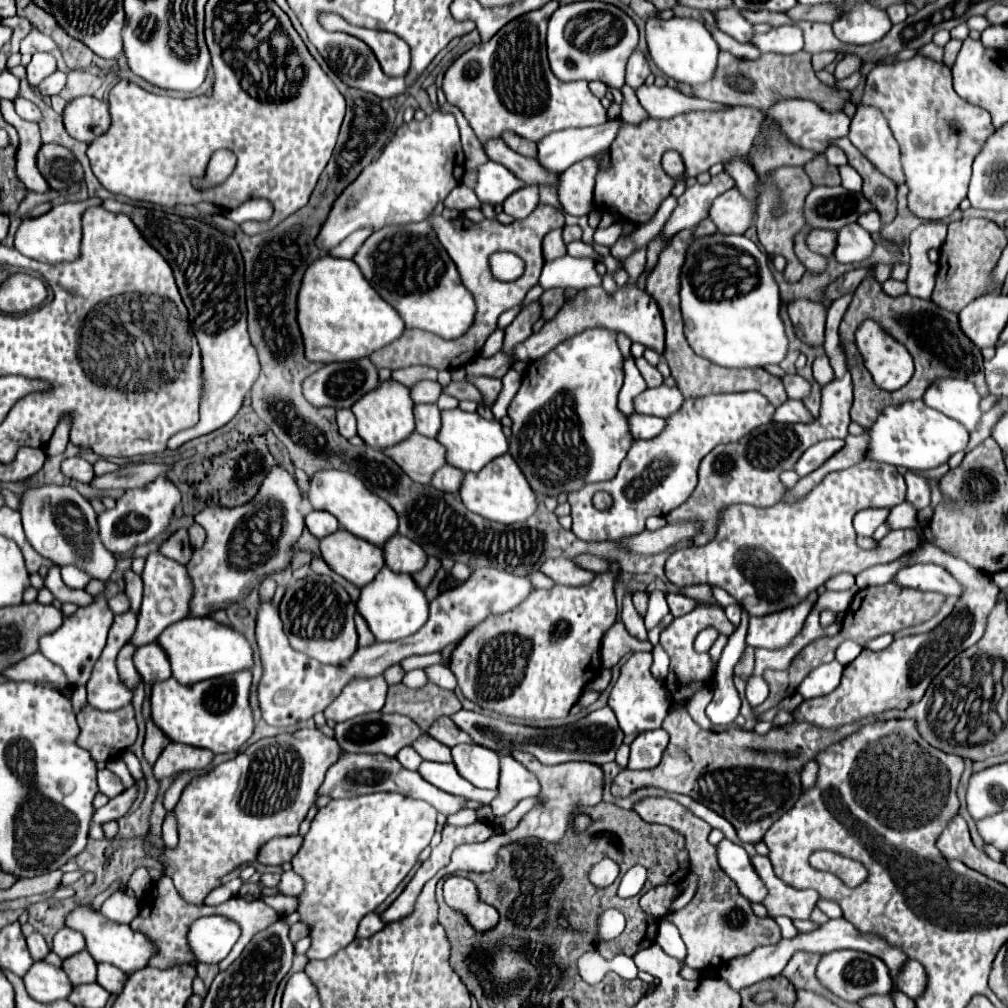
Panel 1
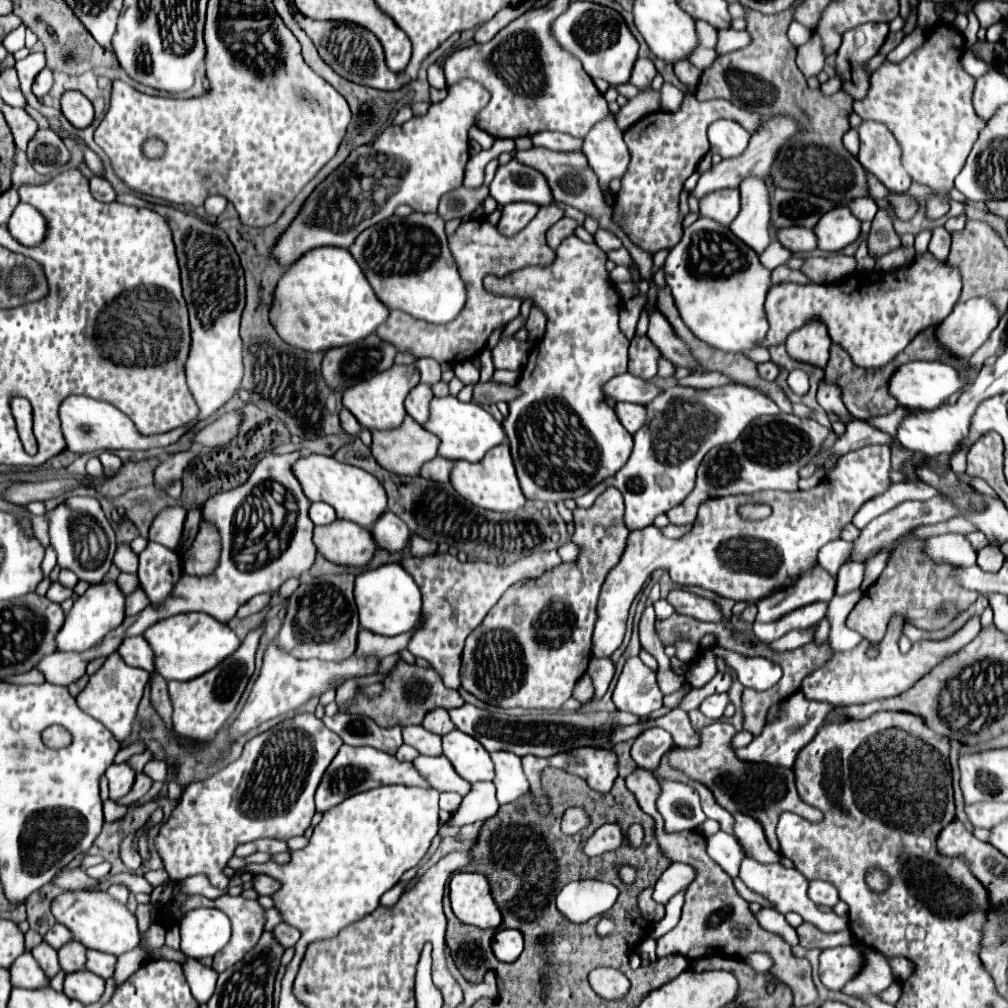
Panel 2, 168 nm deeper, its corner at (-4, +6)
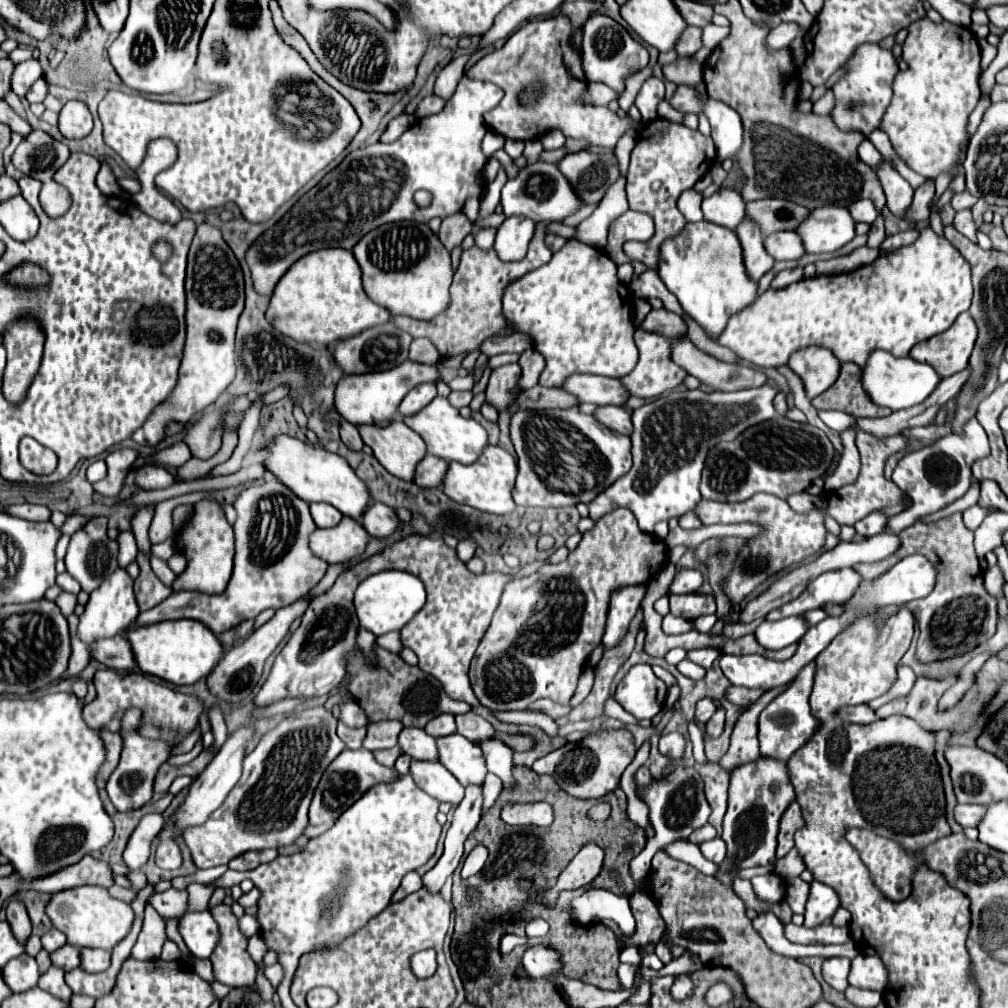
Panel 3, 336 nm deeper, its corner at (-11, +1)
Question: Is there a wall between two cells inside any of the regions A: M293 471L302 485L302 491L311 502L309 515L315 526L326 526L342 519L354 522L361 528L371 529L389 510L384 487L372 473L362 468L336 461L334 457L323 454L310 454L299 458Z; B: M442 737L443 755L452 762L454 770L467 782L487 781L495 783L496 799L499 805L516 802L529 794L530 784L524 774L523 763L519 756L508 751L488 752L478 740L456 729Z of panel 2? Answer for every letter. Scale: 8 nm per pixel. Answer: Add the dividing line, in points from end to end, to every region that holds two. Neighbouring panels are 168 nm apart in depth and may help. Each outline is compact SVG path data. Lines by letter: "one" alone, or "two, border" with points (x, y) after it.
A: two, border (311, 503), (313, 501), (328, 503), (338, 518)
B: two, border (491, 753), (490, 757), (494, 766), (493, 781)

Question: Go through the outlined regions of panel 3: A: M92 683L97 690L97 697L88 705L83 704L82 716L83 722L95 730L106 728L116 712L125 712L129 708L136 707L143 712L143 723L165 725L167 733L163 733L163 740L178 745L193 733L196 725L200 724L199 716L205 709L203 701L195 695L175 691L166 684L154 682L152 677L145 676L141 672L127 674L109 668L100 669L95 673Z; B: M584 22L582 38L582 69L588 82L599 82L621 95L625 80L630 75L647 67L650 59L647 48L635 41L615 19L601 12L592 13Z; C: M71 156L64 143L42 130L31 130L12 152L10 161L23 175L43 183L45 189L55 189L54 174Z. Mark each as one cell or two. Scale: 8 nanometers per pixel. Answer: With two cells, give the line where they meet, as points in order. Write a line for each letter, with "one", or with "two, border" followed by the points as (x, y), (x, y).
A: one
B: one
C: one

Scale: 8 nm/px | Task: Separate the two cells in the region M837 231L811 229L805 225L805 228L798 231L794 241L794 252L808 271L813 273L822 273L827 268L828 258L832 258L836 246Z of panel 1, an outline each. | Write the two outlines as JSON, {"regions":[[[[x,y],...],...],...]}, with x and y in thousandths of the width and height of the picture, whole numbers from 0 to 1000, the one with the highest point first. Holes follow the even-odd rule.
{"regions":[[[[799,223],[799,226],[792,229],[788,239],[788,250],[800,268],[807,269],[807,271],[815,271],[820,266],[821,256],[809,252],[802,247],[799,236],[804,227],[804,224]]],[[[804,227],[801,230],[799,239],[802,247],[809,252],[825,256],[829,244],[830,229]]]]}

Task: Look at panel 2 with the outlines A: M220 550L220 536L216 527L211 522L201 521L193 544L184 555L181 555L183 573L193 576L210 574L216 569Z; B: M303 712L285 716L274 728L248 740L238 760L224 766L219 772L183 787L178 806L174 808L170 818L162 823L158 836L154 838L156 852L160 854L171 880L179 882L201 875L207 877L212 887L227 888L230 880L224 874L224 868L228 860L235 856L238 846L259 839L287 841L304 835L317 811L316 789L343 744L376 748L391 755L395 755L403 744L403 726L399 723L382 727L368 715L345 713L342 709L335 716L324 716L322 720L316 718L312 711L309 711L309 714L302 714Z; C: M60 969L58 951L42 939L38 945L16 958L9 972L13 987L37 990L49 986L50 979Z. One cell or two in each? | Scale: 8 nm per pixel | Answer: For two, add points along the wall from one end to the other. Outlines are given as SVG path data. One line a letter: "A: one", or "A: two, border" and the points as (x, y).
A: one
B: two, border (322, 720), (333, 731), (343, 743)
C: two, border (29, 950), (39, 965), (49, 979)

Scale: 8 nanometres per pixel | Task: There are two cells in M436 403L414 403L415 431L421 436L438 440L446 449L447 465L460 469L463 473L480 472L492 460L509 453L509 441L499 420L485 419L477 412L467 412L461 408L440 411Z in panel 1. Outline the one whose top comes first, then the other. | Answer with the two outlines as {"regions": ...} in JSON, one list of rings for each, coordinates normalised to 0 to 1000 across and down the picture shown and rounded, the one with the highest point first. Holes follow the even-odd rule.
{"regions":[[[[411,400],[412,428],[423,435],[432,436],[438,424],[438,412],[433,400]]],[[[457,405],[438,407],[438,424],[433,437],[442,445],[443,461],[456,465],[459,469],[476,468],[488,456],[505,449],[505,438],[495,417],[481,416],[473,409],[463,409]]]]}

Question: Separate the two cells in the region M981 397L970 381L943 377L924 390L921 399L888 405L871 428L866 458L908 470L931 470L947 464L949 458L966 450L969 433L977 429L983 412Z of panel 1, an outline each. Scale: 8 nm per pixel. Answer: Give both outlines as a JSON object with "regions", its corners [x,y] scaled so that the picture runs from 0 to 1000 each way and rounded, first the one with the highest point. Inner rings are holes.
{"regions":[[[[936,374],[917,387],[914,398],[922,405],[949,417],[961,430],[969,426],[975,409],[973,394],[962,378]]],[[[914,396],[881,402],[859,429],[862,431],[860,455],[884,460],[885,463],[895,462],[901,466],[921,467],[939,460],[943,452],[958,446],[961,438],[961,428],[958,424],[931,407],[917,402]]]]}

